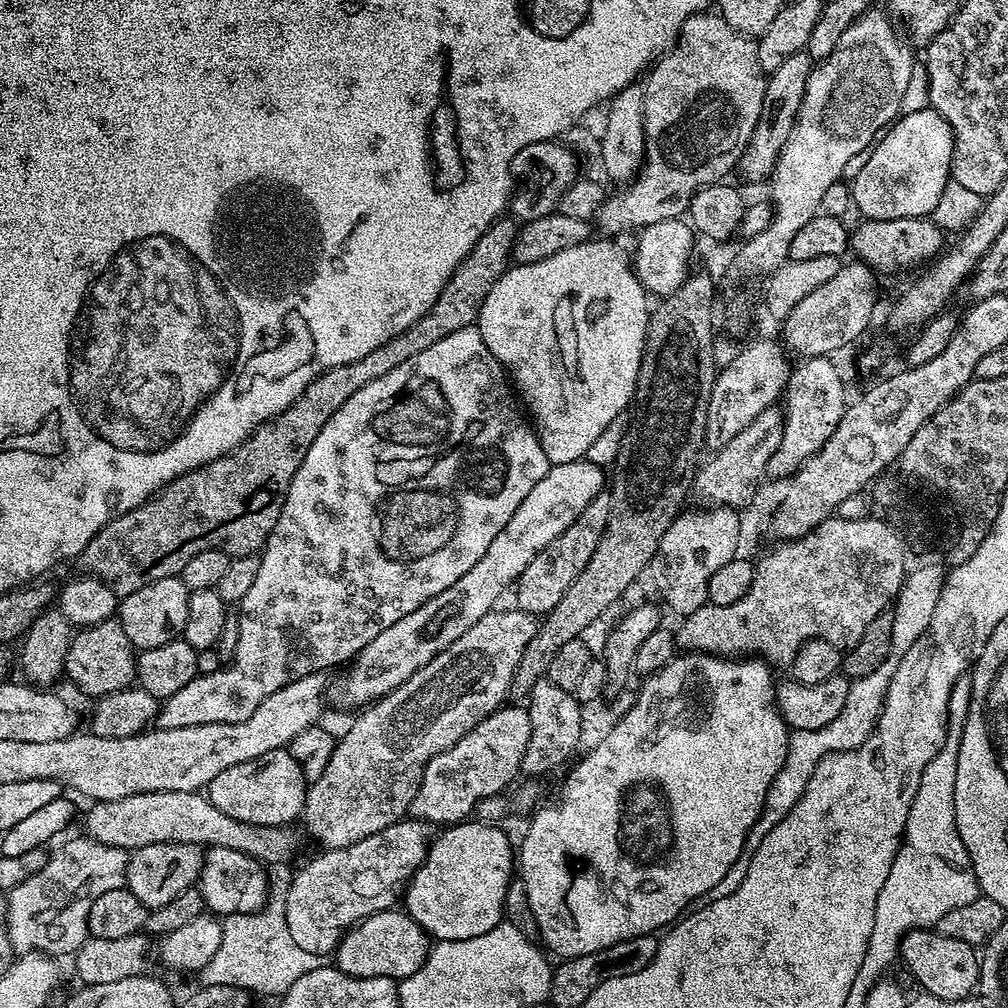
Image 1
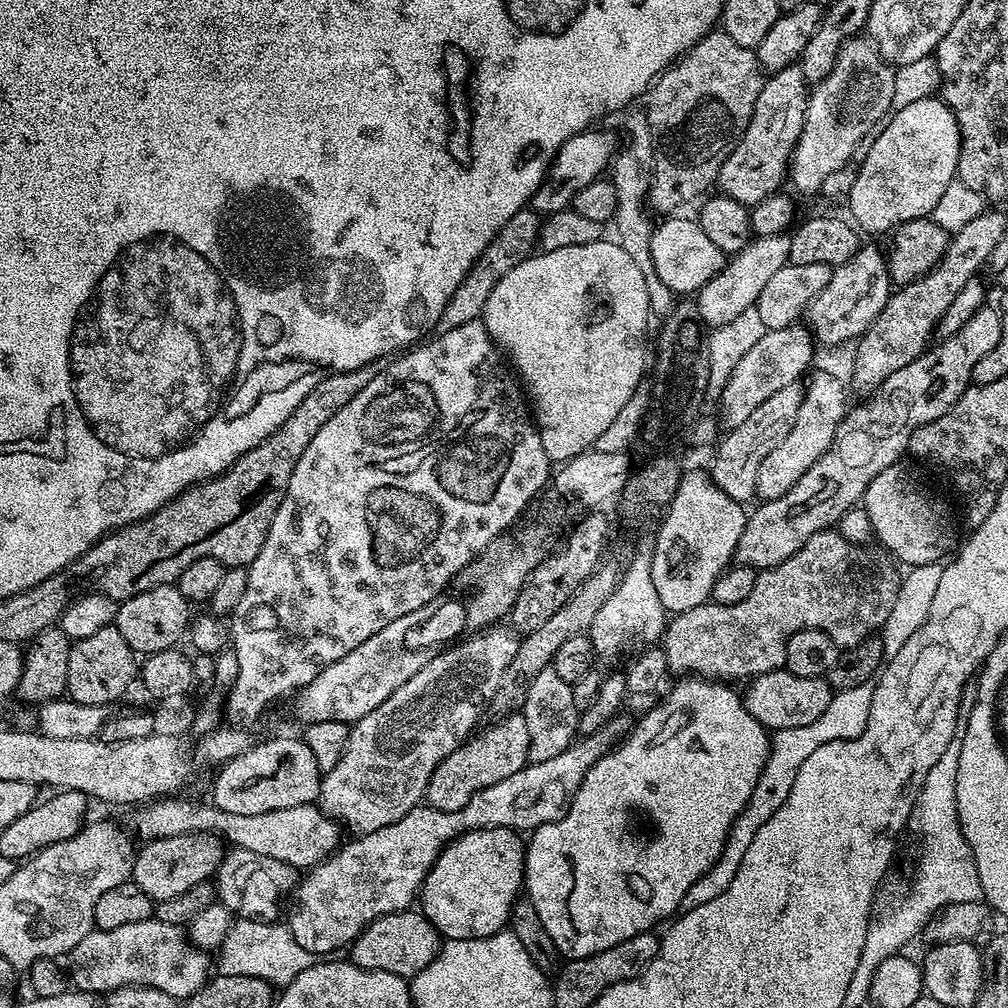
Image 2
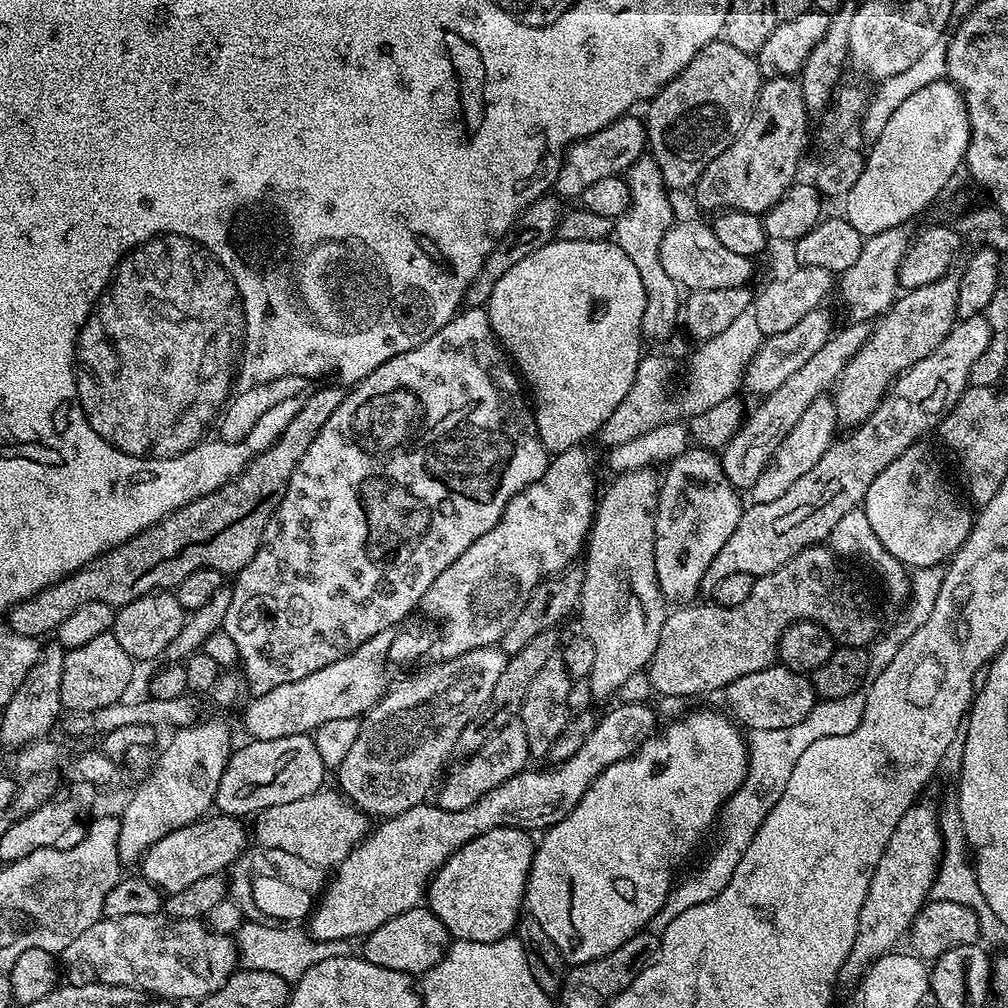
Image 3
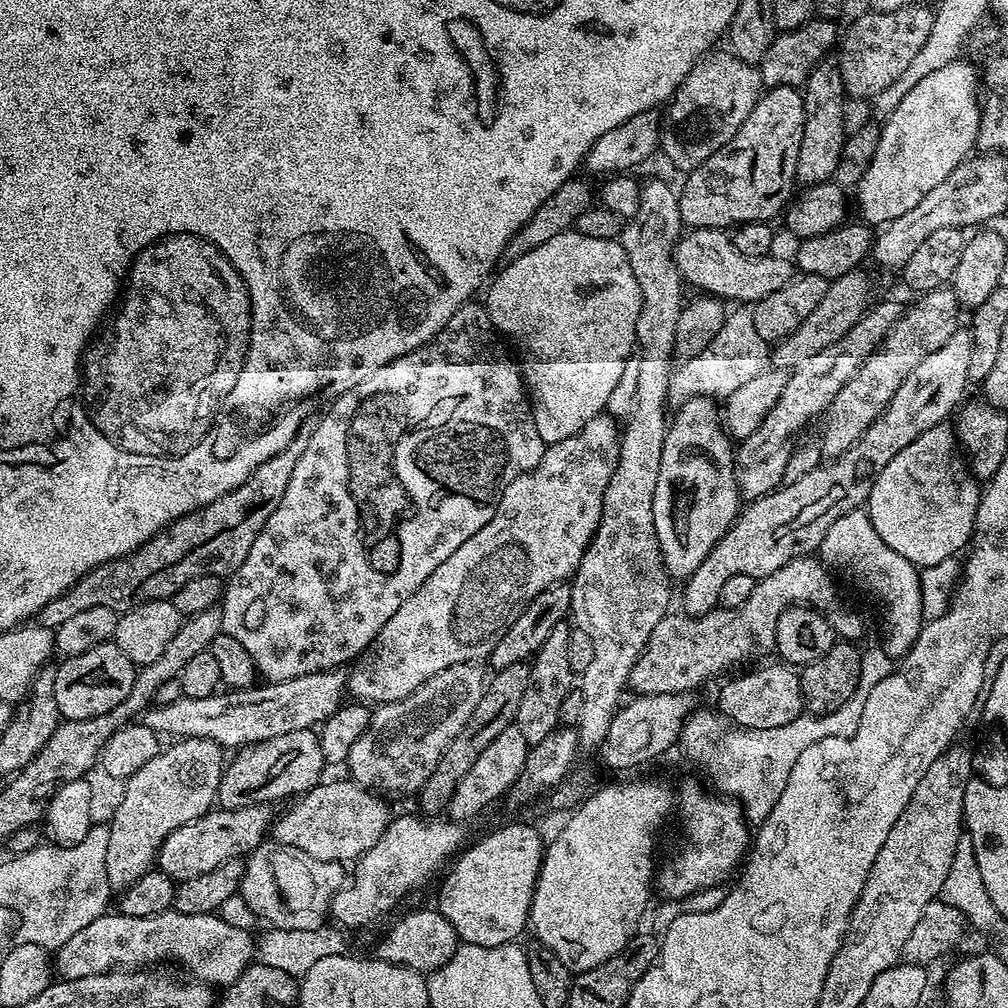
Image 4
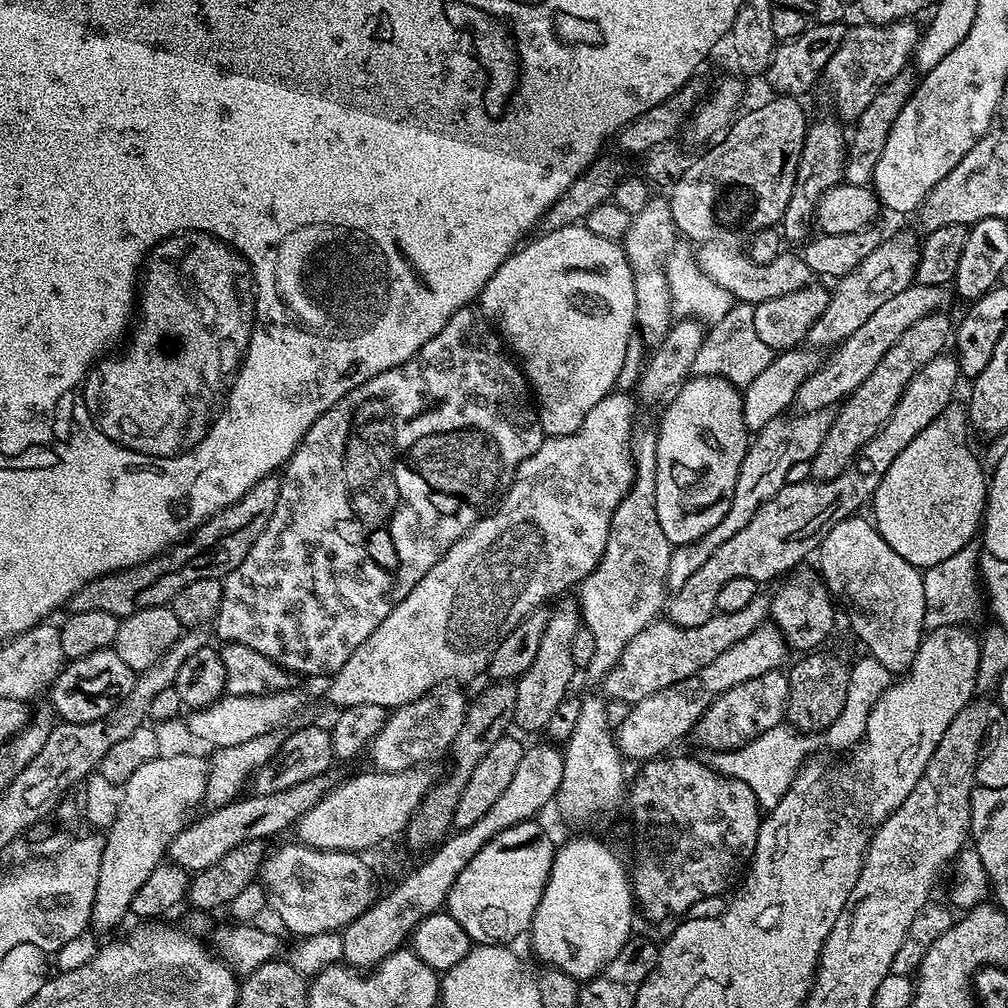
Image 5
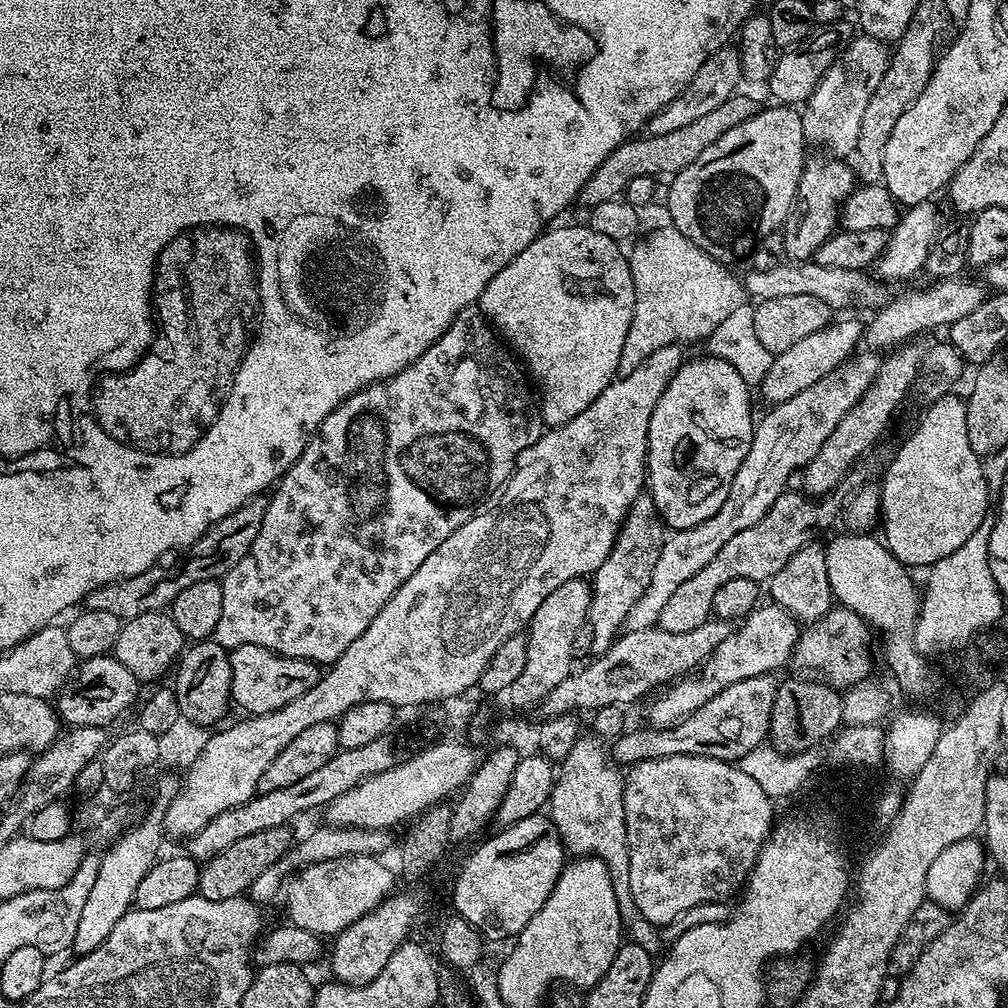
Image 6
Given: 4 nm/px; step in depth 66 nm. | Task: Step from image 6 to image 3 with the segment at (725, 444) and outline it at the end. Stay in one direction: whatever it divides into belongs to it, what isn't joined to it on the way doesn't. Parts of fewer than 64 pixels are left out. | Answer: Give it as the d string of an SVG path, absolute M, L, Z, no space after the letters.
M689 446L669 461L664 470L660 496L656 500L656 573L665 601L683 606L697 599L696 592L701 591L700 583L710 562L714 562L714 554L718 554L718 550L726 546L730 534L734 534L734 526L738 526L742 511L741 493L726 478L719 455L705 447Z

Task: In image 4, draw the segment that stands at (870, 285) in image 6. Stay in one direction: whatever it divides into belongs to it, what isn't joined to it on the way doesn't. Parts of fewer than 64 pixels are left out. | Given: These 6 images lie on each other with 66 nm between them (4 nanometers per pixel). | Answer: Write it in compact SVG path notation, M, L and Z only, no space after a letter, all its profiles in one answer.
M694 228L685 231L676 242L676 251L674 255L676 257L676 268L680 272L681 281L683 281L685 285L691 286L691 284L693 284L694 287L700 288L696 290L699 290L701 293L715 296L725 302L731 302L731 300L736 300L734 302L755 302L761 300L762 298L766 298L766 294L774 294L774 290L782 290L782 286L787 284L794 276L794 264L791 259L783 260L782 257L776 256L777 254L769 254L762 258L750 258L746 254L738 254L738 250L734 250L734 246L732 245L731 235L729 235L727 231L718 228Z

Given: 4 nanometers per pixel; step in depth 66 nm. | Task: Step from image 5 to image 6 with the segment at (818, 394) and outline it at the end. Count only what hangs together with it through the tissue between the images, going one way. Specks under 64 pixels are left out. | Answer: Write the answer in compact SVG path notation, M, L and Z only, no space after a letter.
M964 279L936 280L929 288L920 288L917 292L906 292L902 296L896 297L895 295L889 299L888 303L873 315L877 316L863 325L863 347L868 350L880 350L876 348L890 350L916 338L923 328L944 330L949 324L958 322L958 318L971 314L983 302L986 288L983 283L975 284L972 280Z

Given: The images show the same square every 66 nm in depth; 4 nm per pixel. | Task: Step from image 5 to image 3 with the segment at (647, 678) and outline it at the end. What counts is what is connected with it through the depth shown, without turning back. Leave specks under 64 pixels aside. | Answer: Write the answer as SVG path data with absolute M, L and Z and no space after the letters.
M813 546L806 550L802 550L798 554L794 554L794 558L790 558L790 562L786 562L786 566L778 566L778 570L774 570L765 576L756 577L754 590L750 590L746 602L742 602L738 606L718 606L714 602L707 602L708 604L689 602L683 606L673 607L664 617L662 634L658 638L658 650L654 650L652 660L646 669L649 682L652 684L652 692L656 694L661 692L664 696L700 696L703 692L719 693L730 682L734 682L734 678L743 678L746 674L754 674L754 670L771 668L778 660L782 634L791 624L796 624L800 620L810 620L813 624L821 624L823 628L832 635L833 641L835 641L837 645L844 645L848 648L867 649L872 641L881 635L882 627L880 628L880 616L874 609L872 609L872 604L868 601L867 594L864 593L858 585L851 584L851 582L844 577L844 572L840 569L839 563L841 564L841 561L831 548L827 546Z

